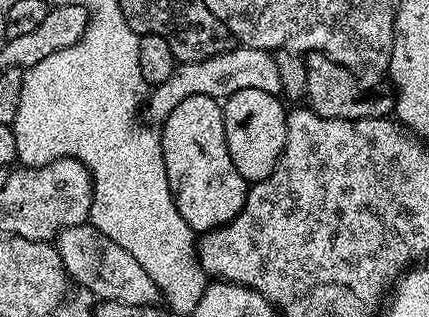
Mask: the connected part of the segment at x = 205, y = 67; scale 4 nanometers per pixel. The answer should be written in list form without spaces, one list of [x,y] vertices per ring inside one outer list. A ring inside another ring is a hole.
[[[233,46],[225,54],[217,54],[201,62],[179,64],[173,70],[169,82],[154,85],[150,89],[145,100],[145,116],[148,116],[148,121],[162,122],[169,118],[169,114],[173,114],[173,110],[177,110],[177,106],[181,106],[181,102],[185,102],[185,98],[226,98],[237,94],[237,90],[265,90],[265,94],[280,95],[281,77],[275,57],[268,49]]]

